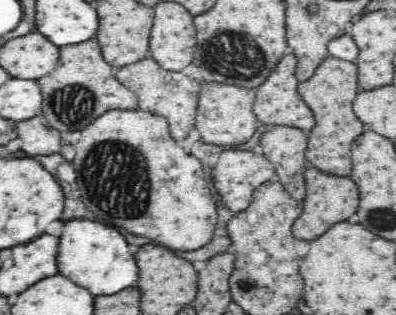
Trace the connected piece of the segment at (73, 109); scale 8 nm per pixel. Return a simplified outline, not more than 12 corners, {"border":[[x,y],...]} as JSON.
{"border":[[97,39],[60,47],[38,83],[44,117],[80,131],[110,109],[136,110]]}

